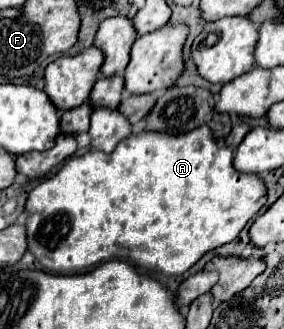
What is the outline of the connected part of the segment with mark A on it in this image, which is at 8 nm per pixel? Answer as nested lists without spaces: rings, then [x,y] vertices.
[[[199,126],[197,130],[191,130],[189,134],[179,134],[179,136],[157,134],[157,132],[139,132],[139,134],[131,134],[131,136],[123,138],[111,154],[101,154],[101,152],[91,150],[83,156],[75,156],[75,158],[67,160],[55,176],[51,176],[51,178],[43,180],[39,186],[35,186],[29,194],[29,200],[27,200],[27,212],[29,212],[29,218],[27,218],[29,240],[27,242],[29,242],[29,252],[33,252],[35,258],[43,264],[43,268],[47,272],[53,272],[53,274],[85,272],[85,270],[91,270],[91,266],[99,266],[99,264],[109,262],[113,258],[115,260],[123,258],[127,262],[133,262],[141,270],[179,276],[185,270],[189,270],[205,252],[219,248],[227,242],[233,242],[239,236],[239,232],[245,228],[249,218],[261,210],[265,200],[267,200],[267,186],[265,186],[263,178],[257,174],[237,172],[233,168],[233,148],[231,146],[219,146],[219,142],[215,140],[209,126]]]

